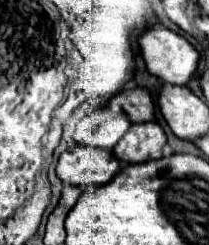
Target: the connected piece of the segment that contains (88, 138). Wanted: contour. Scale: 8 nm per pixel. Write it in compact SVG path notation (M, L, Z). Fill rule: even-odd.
M109 106L95 110L77 124L77 130L73 138L79 144L91 146L91 148L105 148L111 150L121 136L129 130L131 122L123 112L113 112Z

